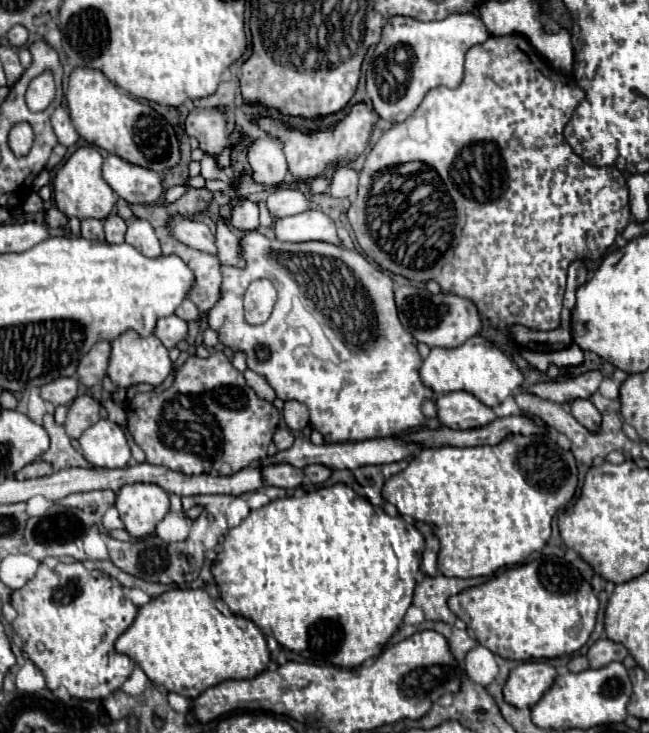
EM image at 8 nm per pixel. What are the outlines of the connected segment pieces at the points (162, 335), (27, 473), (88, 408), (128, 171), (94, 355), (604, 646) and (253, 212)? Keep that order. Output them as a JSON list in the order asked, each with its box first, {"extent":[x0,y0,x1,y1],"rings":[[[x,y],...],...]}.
[{"extent":[154,315,188,349],"rings":[[[170,315],[170,317],[164,317],[162,321],[158,321],[156,331],[154,331],[154,335],[156,335],[168,349],[176,347],[176,345],[186,337],[186,333],[188,333],[186,321],[180,319],[180,317],[176,317],[176,315]]]},{"extent":[16,461,54,481],"rings":[[[32,461],[16,473],[16,479],[22,481],[22,479],[30,479],[30,477],[44,477],[44,475],[50,475],[52,471],[54,471],[52,465],[46,461]]]},{"extent":[64,395,100,439],"rings":[[[80,395],[72,401],[70,409],[68,409],[68,417],[64,423],[64,429],[68,433],[68,437],[78,439],[82,435],[84,429],[88,429],[90,425],[94,425],[100,419],[100,405],[96,399],[92,399],[90,395]]]},{"extent":[102,155,166,203],"rings":[[[108,155],[104,159],[102,177],[106,177],[106,183],[128,203],[156,203],[166,189],[162,175],[152,169],[132,165],[118,155]]]},{"extent":[78,341,112,387],"rings":[[[98,341],[90,349],[90,353],[86,357],[82,357],[82,361],[78,365],[78,379],[82,385],[92,387],[102,381],[102,377],[106,375],[106,369],[108,369],[110,351],[112,351],[112,347],[108,341]]]},{"extent":[588,637,628,669],"rings":[[[606,637],[598,639],[590,649],[588,649],[588,661],[592,669],[600,669],[612,661],[624,661],[624,657],[628,655],[626,647],[620,643],[614,643]]]},{"extent":[230,199,258,231],"rings":[[[238,199],[230,217],[230,223],[242,231],[258,229],[258,203],[250,199]]]}]

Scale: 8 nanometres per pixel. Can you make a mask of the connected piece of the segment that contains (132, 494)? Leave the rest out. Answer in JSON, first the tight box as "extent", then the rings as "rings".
{"extent":[116,483,170,537],"rings":[[[154,483],[124,485],[116,495],[116,509],[132,537],[146,537],[154,533],[158,521],[170,511],[168,493]]]}

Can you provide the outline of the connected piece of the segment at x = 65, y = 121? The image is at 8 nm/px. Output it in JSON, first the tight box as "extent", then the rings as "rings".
{"extent":[50,107,78,147],"rings":[[[58,107],[52,113],[50,123],[54,127],[54,133],[56,133],[60,145],[70,147],[70,145],[74,145],[78,141],[78,133],[76,133],[76,129],[74,129],[74,125],[72,125],[72,121],[70,121],[70,117],[68,117],[68,113],[66,113],[64,107]]]}

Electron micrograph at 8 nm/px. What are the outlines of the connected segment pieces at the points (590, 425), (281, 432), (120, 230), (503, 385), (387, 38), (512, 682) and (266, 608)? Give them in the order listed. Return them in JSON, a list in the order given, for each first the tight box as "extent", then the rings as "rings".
[{"extent":[568,399,602,429],"rings":[[[574,399],[568,405],[570,405],[570,413],[574,415],[574,419],[586,425],[586,429],[594,429],[594,425],[598,425],[598,421],[602,419],[600,411],[588,399]]]},{"extent":[274,427,294,451],"rings":[[[280,427],[280,429],[274,433],[274,443],[276,443],[278,451],[284,451],[284,449],[288,449],[288,447],[294,443],[294,435],[290,433],[288,427]]]},{"extent":[104,215,126,243],"rings":[[[108,215],[104,219],[104,233],[106,233],[106,243],[124,243],[124,233],[126,233],[126,223],[118,215]]]},{"extent":[420,335,524,407],"rings":[[[480,335],[470,337],[464,345],[454,349],[432,347],[430,355],[422,363],[420,377],[424,385],[430,387],[436,395],[444,395],[450,391],[468,391],[488,407],[498,407],[524,381],[524,373],[500,349],[490,345]]]},{"extent":[366,15,488,123],"rings":[[[450,15],[442,21],[416,21],[412,17],[392,17],[374,49],[372,63],[366,73],[368,97],[376,113],[392,123],[406,121],[424,95],[434,87],[458,87],[462,81],[462,63],[466,51],[486,41],[488,31],[478,15]]]},{"extent":[504,661,556,707],"rings":[[[544,661],[520,663],[506,681],[504,699],[514,707],[532,707],[552,687],[556,675],[556,667]]]},{"extent":[212,483,424,667],"rings":[[[338,483],[332,487],[276,499],[260,509],[250,511],[250,515],[238,527],[232,527],[226,533],[222,551],[216,555],[216,559],[212,563],[212,575],[214,575],[214,579],[218,577],[216,581],[220,587],[220,597],[230,607],[230,611],[254,621],[262,629],[264,635],[274,637],[282,647],[286,647],[294,653],[300,653],[310,663],[356,667],[356,665],[362,665],[364,661],[376,657],[384,649],[384,645],[388,643],[392,633],[398,629],[398,625],[402,623],[404,613],[412,605],[412,593],[414,593],[414,585],[416,585],[416,573],[418,573],[420,561],[422,561],[422,549],[424,549],[424,537],[414,525],[406,523],[400,517],[386,515],[380,507],[374,507],[368,499],[358,497],[350,487]]]}]

